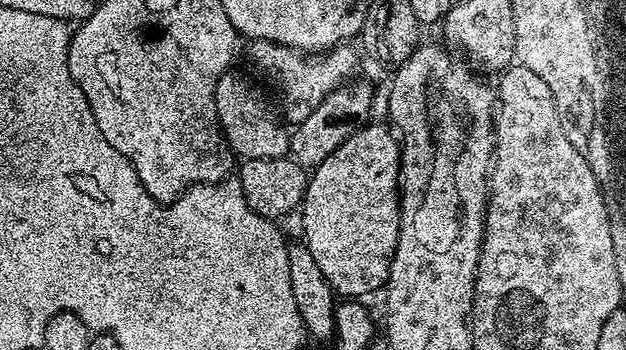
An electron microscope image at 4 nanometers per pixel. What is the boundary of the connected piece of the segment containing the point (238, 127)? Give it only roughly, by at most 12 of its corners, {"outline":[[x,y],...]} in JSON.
{"outline":[[225,72],[216,116],[244,160],[287,155],[291,137],[273,103]]}

